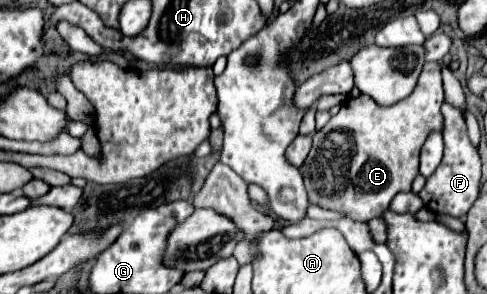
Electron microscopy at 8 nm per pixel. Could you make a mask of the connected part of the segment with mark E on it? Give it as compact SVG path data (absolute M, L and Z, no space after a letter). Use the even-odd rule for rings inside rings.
M426 63L412 95L392 107L380 107L368 95L342 103L342 109L312 135L314 145L300 169L310 203L370 221L388 209L396 193L410 191L428 131L442 131L440 69L440 63Z

